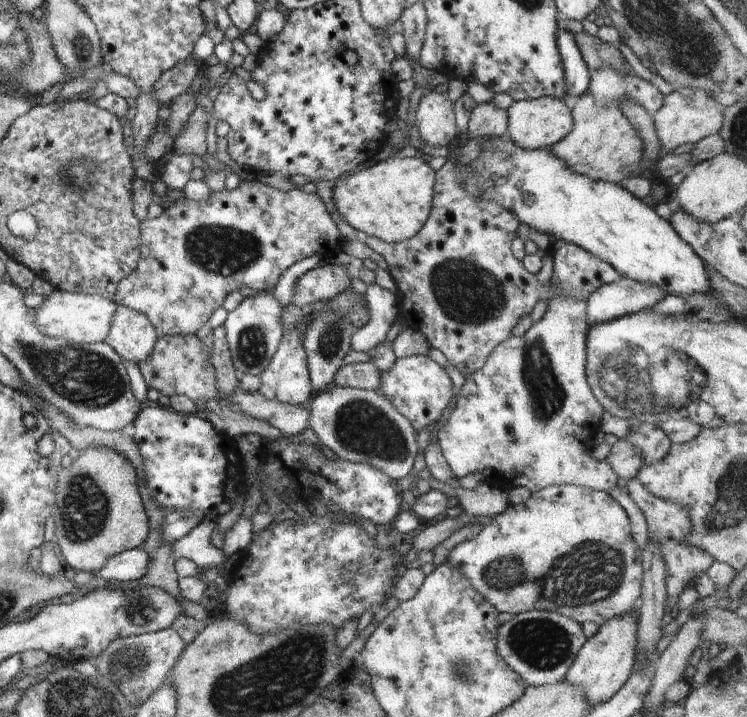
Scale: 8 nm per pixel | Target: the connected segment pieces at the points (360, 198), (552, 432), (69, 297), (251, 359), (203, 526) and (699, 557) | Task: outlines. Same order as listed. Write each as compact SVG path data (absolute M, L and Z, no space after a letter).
M423 155L390 157L336 180L332 202L346 222L368 237L387 243L404 242L416 236L428 220L434 196L435 170Z
M552 296L548 300L547 310L544 316L534 322L532 326L522 334L522 336L512 335L507 338L503 343L498 344L494 350L490 353L490 356L486 359L484 366L468 375L465 378L465 384L461 389L460 398L450 418L446 420L446 423L440 426L438 430L438 446L452 470L452 474L456 479L462 478L472 472L482 472L486 474L486 470L494 470L498 475L498 478L502 480L504 476L518 476L518 480L512 480L510 486L524 486L528 488L530 492L538 492L543 488L558 485L578 485L584 486L584 488L590 488L597 491L609 492L612 488L618 486L618 474L612 470L612 466L608 462L602 460L596 460L590 455L590 451L593 448L593 436L602 427L602 414L605 410L602 405L588 386L586 382L586 336L588 332L588 310L586 310L586 300L578 300L576 296Z
M56 291L35 310L35 324L48 337L64 338L74 343L100 343L106 341L114 314L119 308L113 300L99 295L64 293Z
M259 291L258 294L244 298L242 303L227 315L223 328L231 353L231 360L238 374L259 375L270 364L283 335L280 321L284 306L275 298L273 291Z
M200 521L192 531L173 543L171 552L174 560L192 560L202 572L221 568L227 559L222 549L218 550L211 544L211 534L215 528L216 523L213 521Z
M637 476L629 480L625 490L630 498L636 502L636 506L642 510L642 514L646 518L649 540L656 542L660 546L660 554L662 554L666 570L668 570L668 576L666 576L668 595L680 596L682 591L690 584L690 580L694 580L694 577L698 578L706 573L707 568L712 566L715 559L705 550L700 550L700 548L688 544L686 538L692 532L692 522L690 522L690 516L688 516L686 508L680 508L672 500L662 500L662 498L652 496L648 489L640 484Z

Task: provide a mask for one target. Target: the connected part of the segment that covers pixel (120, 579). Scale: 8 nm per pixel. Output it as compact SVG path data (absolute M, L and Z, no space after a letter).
M129 549L112 556L96 576L114 584L137 582L146 575L149 562L146 550Z

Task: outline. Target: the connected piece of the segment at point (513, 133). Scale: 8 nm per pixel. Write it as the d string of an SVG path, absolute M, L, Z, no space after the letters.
M555 97L515 101L506 111L509 140L527 150L548 150L572 131L570 104Z

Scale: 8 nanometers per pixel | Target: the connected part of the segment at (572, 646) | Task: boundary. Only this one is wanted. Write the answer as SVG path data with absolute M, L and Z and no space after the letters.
M526 611L498 628L498 654L530 686L550 686L564 681L578 651L587 638L582 625L558 612Z

